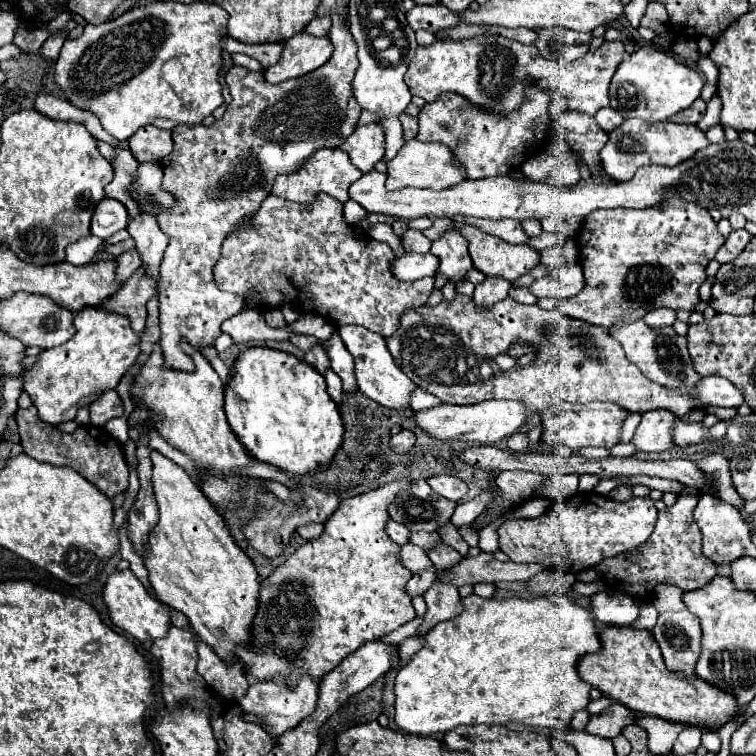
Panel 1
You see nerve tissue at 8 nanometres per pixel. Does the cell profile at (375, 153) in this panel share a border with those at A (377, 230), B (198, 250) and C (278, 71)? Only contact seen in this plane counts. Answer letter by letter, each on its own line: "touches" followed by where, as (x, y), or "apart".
A: apart
B: touches (347, 137)
C: apart

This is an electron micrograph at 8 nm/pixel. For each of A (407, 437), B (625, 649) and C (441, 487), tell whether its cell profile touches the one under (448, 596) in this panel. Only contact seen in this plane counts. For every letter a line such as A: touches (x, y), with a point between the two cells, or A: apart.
A: apart
B: apart
C: apart

